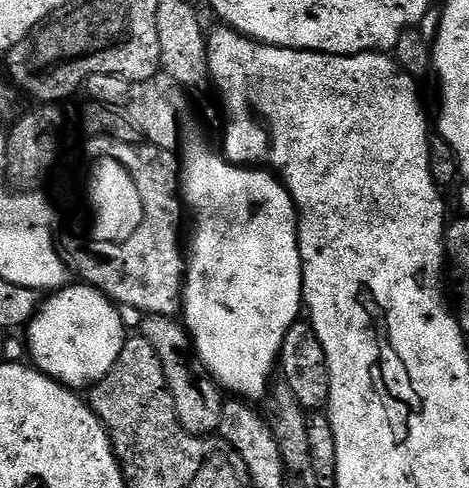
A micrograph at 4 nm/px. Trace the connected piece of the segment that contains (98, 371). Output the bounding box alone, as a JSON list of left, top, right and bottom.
[27,283,127,391]

